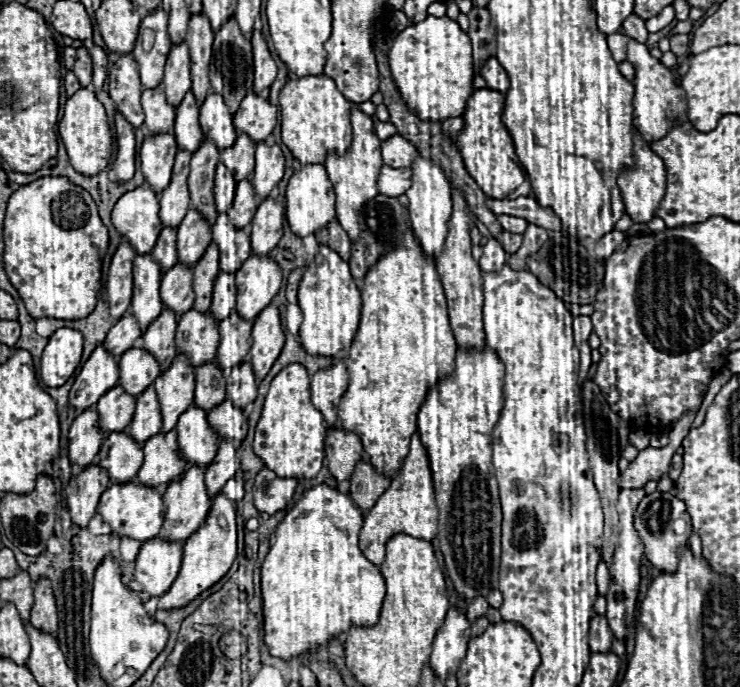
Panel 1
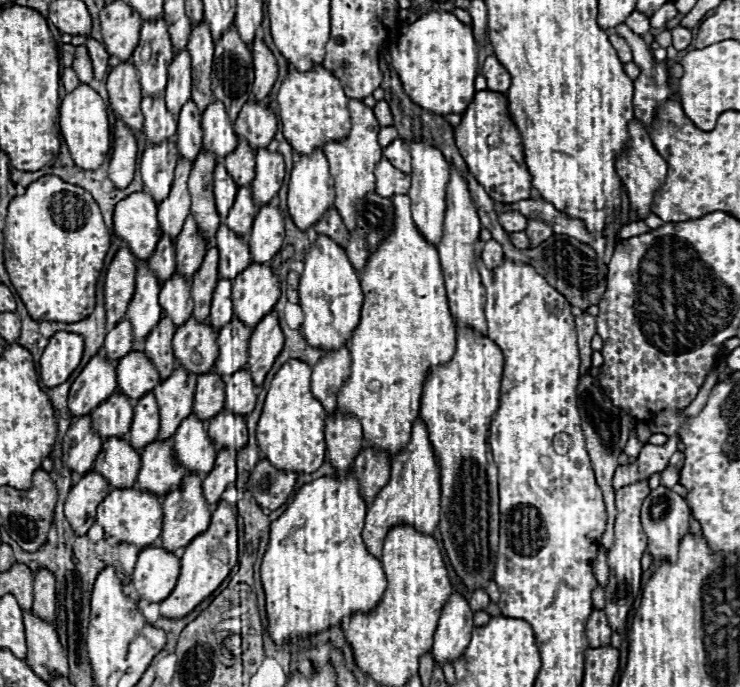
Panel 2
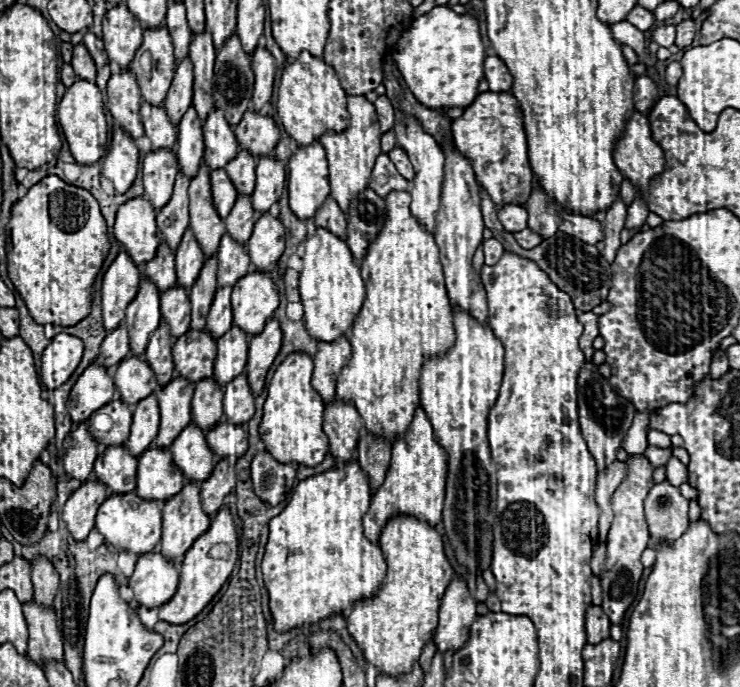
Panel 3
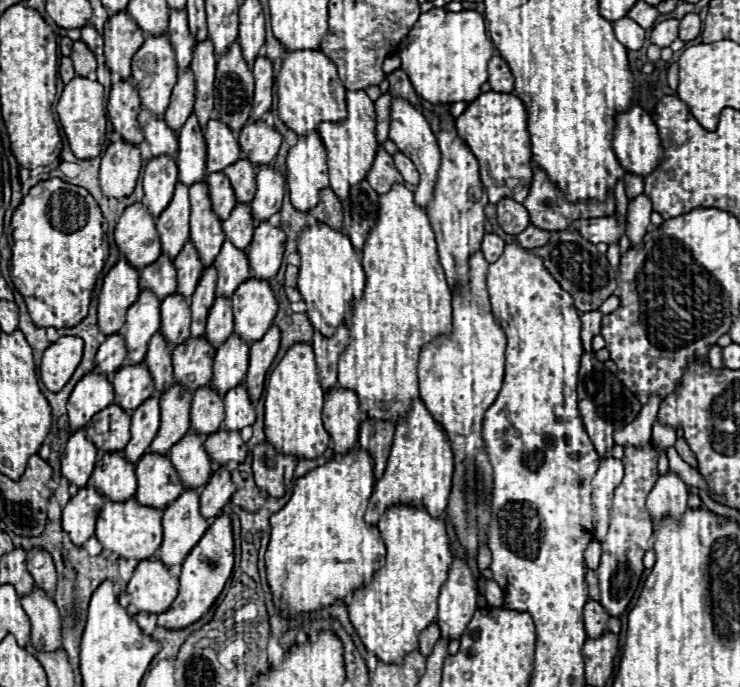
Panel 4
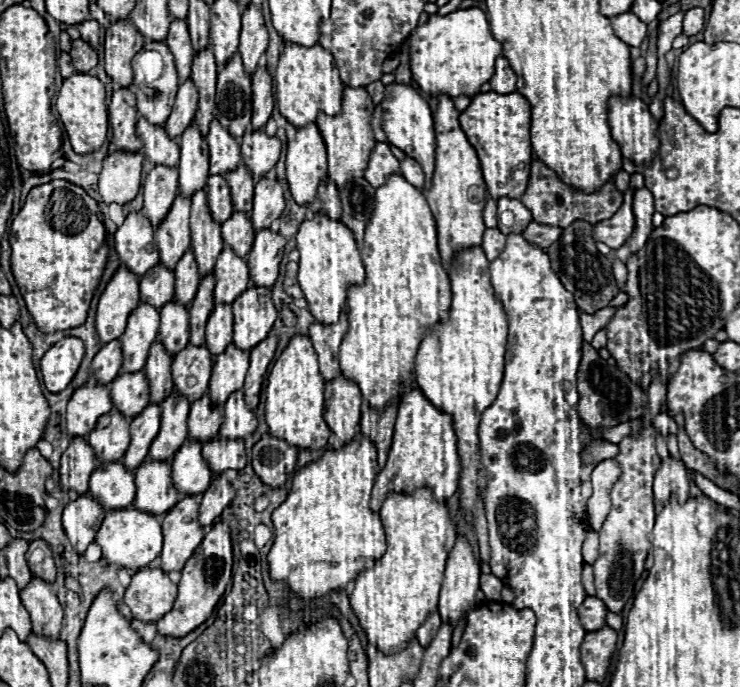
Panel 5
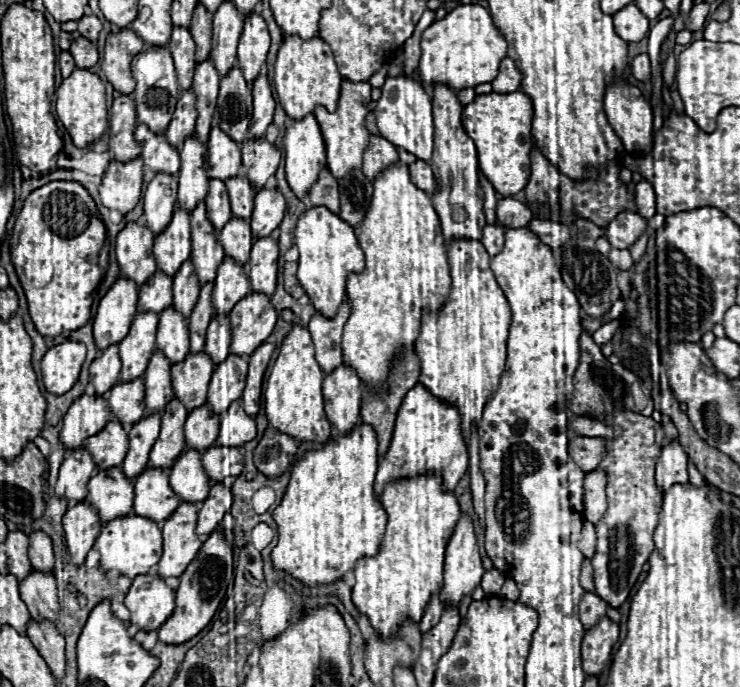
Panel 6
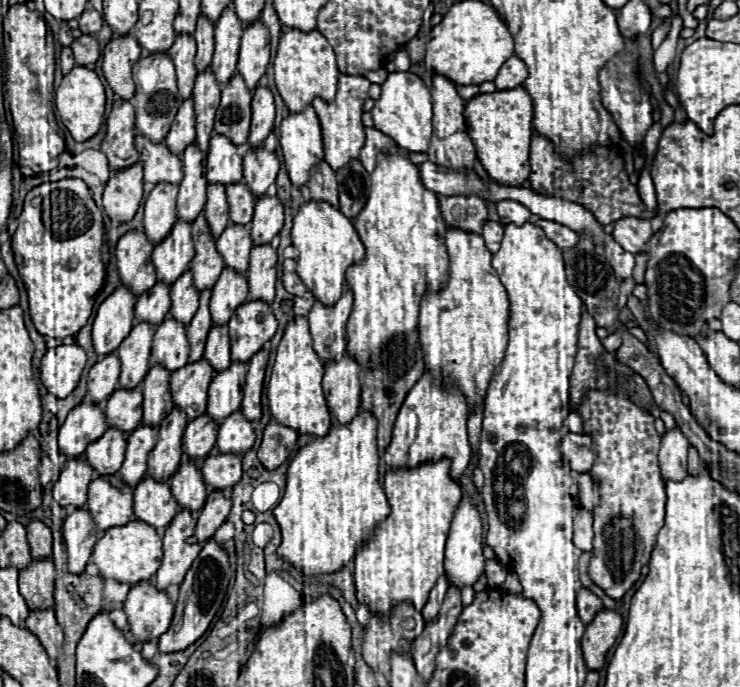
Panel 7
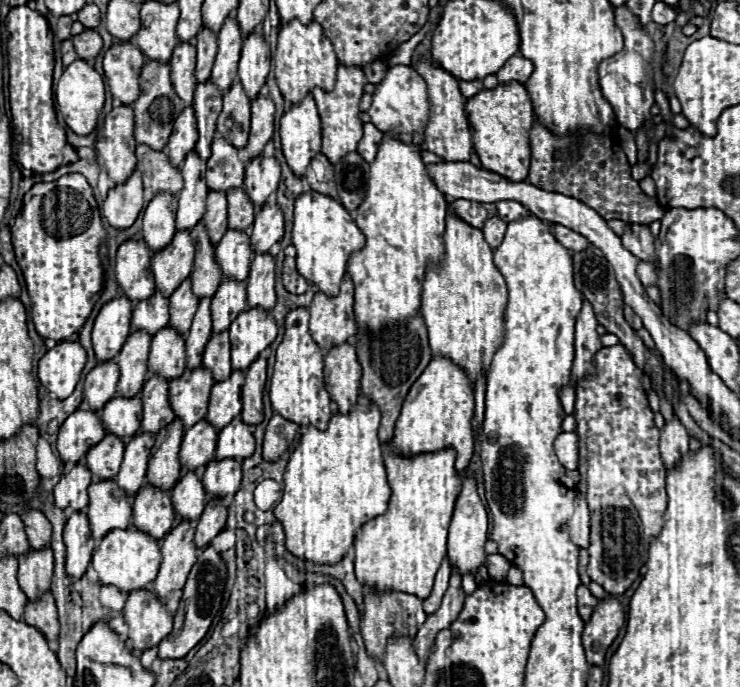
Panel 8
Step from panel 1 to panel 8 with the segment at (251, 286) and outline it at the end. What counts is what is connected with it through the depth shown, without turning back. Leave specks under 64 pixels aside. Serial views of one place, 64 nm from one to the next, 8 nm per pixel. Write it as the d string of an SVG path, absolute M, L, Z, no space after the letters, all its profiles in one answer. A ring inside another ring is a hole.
M248 308L230 324L232 370L248 370L248 366L266 350L278 334L276 322L266 310Z

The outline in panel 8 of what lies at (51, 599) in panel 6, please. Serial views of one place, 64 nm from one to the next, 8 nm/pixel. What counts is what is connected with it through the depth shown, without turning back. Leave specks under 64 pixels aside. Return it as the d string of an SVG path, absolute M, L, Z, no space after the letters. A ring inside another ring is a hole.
M44 546L42 550L30 548L22 558L18 558L18 562L18 582L28 598L34 600L46 590L50 590L54 570L54 556L50 546Z

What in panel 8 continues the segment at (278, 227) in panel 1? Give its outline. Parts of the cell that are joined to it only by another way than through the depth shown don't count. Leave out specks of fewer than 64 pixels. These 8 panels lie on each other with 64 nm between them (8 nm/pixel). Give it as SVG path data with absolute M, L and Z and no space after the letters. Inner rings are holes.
M256 254L250 264L248 284L248 306L262 306L262 310L272 310L276 304L274 292L274 258L270 254Z

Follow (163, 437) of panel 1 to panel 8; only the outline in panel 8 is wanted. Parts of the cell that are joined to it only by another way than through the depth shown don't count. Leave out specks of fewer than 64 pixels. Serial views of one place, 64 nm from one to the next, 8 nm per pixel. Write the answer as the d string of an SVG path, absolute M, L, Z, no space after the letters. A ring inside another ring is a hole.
M152 486L140 488L140 492L134 496L132 524L140 532L144 532L156 540L164 538L174 524L174 508L172 508L170 496Z

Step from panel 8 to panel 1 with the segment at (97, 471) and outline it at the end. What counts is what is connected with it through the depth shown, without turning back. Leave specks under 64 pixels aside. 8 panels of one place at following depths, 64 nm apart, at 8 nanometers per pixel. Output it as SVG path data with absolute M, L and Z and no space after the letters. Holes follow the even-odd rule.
M114 386L110 392L106 392L96 404L96 410L100 414L98 424L100 424L102 432L106 432L106 434L124 432L126 426L132 422L134 402L136 402L136 398L126 394L122 390L122 386Z

